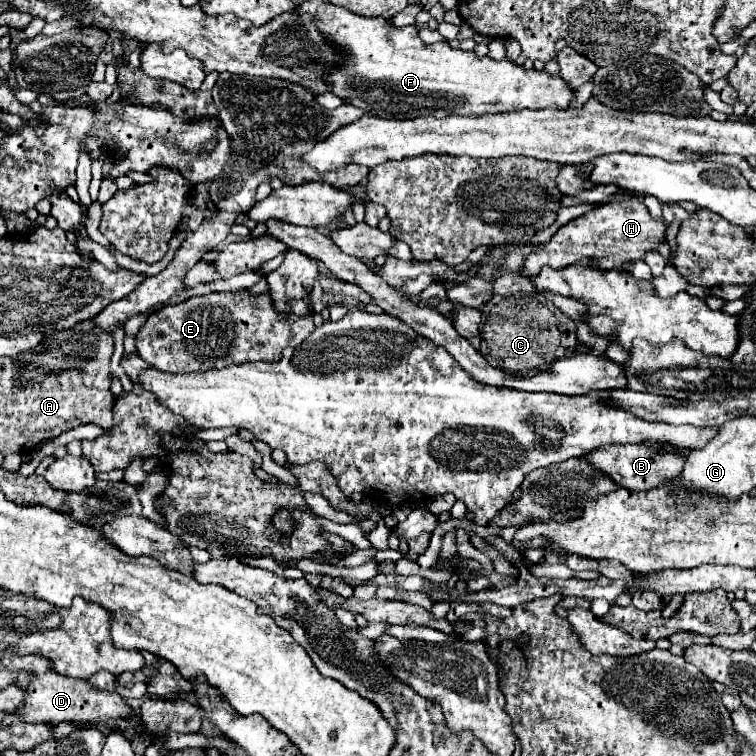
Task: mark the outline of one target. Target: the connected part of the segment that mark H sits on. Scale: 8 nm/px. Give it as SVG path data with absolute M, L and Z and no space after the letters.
M618 192L612 202L598 204L590 212L586 212L580 218L570 220L564 224L550 242L544 242L538 252L532 252L524 262L526 276L536 276L542 266L550 268L566 268L570 264L576 264L582 258L592 258L594 264L602 270L612 270L614 266L632 264L636 260L642 260L646 252L656 252L662 242L666 242L666 232L670 224L666 224L664 218L654 220L644 206L642 195Z

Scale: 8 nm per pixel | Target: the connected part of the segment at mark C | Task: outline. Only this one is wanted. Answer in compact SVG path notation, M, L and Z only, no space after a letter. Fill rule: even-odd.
M512 294L492 298L482 308L482 346L480 352L490 366L512 376L536 376L548 370L556 358L572 358L578 350L576 324L542 294Z

